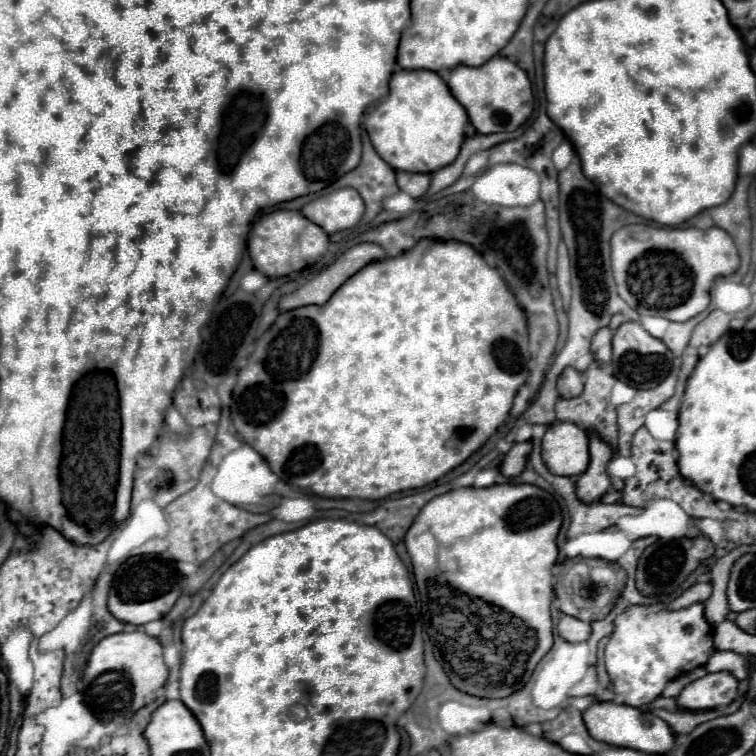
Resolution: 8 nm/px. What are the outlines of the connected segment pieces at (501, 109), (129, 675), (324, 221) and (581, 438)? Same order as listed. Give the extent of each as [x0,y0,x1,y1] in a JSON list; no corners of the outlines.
[[448,56,534,134],[78,632,168,720],[302,188,364,234],[542,422,588,476]]

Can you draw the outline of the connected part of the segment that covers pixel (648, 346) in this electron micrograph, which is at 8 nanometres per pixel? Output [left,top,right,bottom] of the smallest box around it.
[612,322,672,388]

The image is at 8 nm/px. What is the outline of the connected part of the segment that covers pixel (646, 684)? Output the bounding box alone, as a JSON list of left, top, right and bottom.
[604,602,716,708]

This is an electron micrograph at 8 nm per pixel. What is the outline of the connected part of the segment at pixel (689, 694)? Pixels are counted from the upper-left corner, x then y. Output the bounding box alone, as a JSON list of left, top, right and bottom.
[678,672,738,710]

